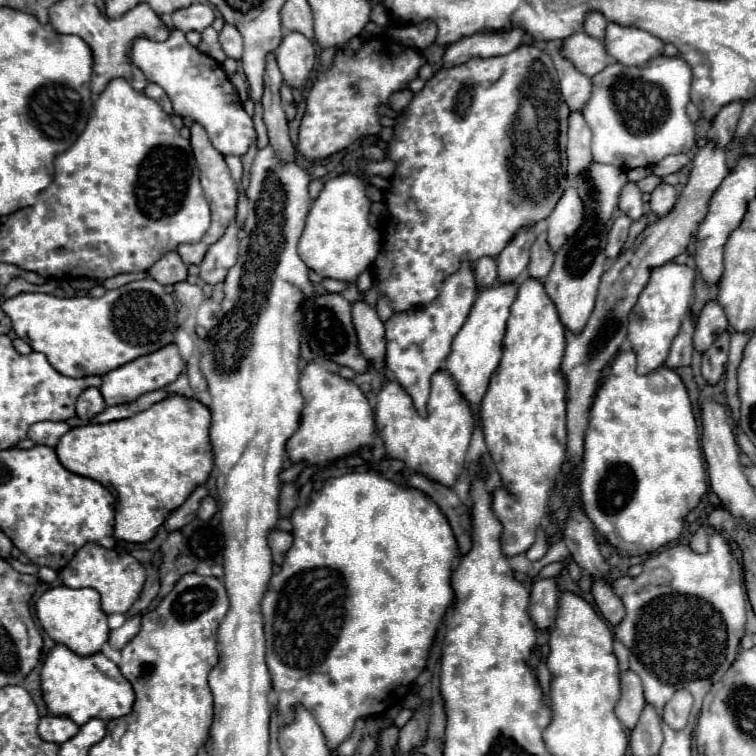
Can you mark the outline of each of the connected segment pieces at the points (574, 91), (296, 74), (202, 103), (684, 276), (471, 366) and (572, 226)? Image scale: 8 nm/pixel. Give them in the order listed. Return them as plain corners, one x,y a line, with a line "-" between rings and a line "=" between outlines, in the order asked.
556,40
548,42
548,50
552,54
552,60
558,70
558,78
560,78
560,92
570,110
584,110
584,106
592,94
592,82
588,76
576,72
568,60
560,58
558,48
560,48
560,42
556,42
=
290,32
284,36
280,48
276,50
276,60
284,76
284,82
290,88
302,90
314,68
316,50
308,38
304,38
298,32
=
172,30
170,38
164,42
138,38
132,46
130,60
144,72
148,82
156,82
164,88
178,116
190,118
204,126
212,146
220,154
242,156
256,142
254,122
242,108
238,92
230,84
222,66
214,58
190,46
180,30
=
668,262
652,270
652,278
642,290
628,322
628,340
638,356
638,374
648,374
666,362
670,344
676,338
680,324
690,308
694,278
696,274
690,266
676,262
=
496,284
494,288
480,290
466,324
462,326
462,330
456,334
452,342
452,352
446,360
446,370
450,370
454,378
458,378
458,390
466,394
466,402
470,402
470,410
474,414
476,424
480,424
478,406
482,402
482,394
486,394
490,376
494,374
502,358
502,340
506,332
506,320
508,320
514,298
516,298
516,284
=
568,188
546,222
548,244
556,254
566,244
566,238
570,238
570,234
574,234
578,226
582,226
582,198
578,198
578,190

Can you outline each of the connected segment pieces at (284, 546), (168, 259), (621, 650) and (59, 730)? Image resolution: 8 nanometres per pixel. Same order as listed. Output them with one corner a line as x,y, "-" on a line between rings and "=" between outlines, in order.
274,528
268,534
268,546
272,550
274,562
282,564
282,560
286,556
286,550
290,550
290,546
292,546
292,534
290,532
282,532
280,528
=
168,252
148,270
148,274
156,282
166,286
166,284
176,284
176,282
186,280
188,278
188,266
182,262
182,258
176,252
=
614,640
614,654
616,654
618,662
620,662
620,672
626,672
628,670
628,650
618,640
=
44,716
38,726
38,734
46,742
62,744
78,732
78,726
66,716

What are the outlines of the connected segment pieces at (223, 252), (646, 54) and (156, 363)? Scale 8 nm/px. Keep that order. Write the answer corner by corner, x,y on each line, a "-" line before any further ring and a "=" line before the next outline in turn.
232,222
224,236
212,244
200,264
200,280
204,280
206,284
218,284
224,282
228,270
234,266
236,256
238,256
238,232
240,228
=
610,22
606,28
606,52
616,62
622,62
624,66
646,66
646,62
650,62
650,58
656,58
658,54
662,54
662,50
664,50
664,42
644,30
620,26
614,22
=
176,344
170,346
162,346
162,350
156,350
154,354
146,354
142,358
136,358
134,362
128,362
126,366
120,366
118,370
110,370
108,374
102,376
102,386
100,386
100,394
104,396
106,406
116,406
116,404
124,404
124,402
132,402
138,396
152,392
152,390
160,390
166,384
174,382
180,372
184,368
184,360
178,354

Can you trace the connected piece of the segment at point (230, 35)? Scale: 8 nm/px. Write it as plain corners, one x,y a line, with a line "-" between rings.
224,24
218,40
228,58
232,58
232,60
242,58
242,36
238,34
238,30
232,24

